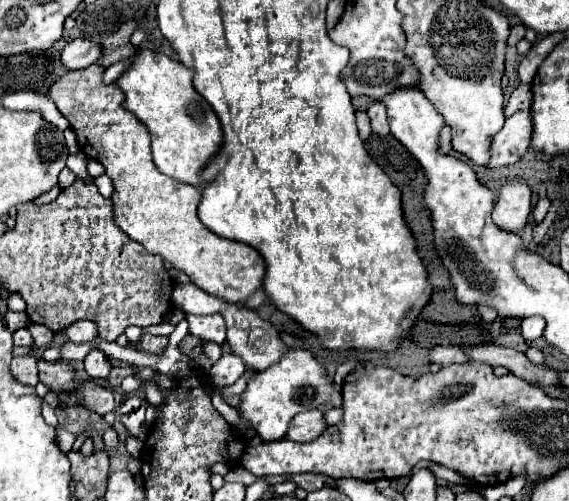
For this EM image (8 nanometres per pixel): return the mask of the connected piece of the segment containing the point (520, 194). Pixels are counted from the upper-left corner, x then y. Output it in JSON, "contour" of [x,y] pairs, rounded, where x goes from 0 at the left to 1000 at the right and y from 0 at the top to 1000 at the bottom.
{"contour":[[[902,359],[884,367],[877,375],[873,403],[866,415],[870,451],[895,463],[916,459],[926,447],[926,431],[933,419],[930,399],[933,399],[933,383],[919,359]]]}

